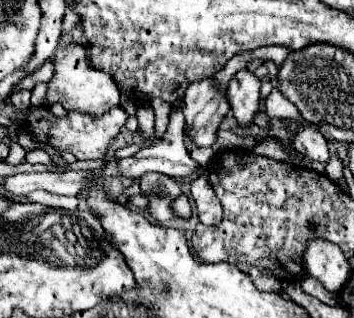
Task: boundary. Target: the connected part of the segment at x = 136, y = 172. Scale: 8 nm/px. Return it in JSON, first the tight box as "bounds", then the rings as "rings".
{"bounds":[104,110,196,180],"rings":[[[174,110],[170,114],[170,126],[168,126],[168,132],[164,136],[164,140],[154,140],[152,146],[142,146],[134,156],[128,156],[120,162],[110,162],[106,168],[104,168],[104,174],[106,176],[126,176],[130,180],[138,180],[142,174],[146,172],[160,172],[160,174],[166,174],[166,176],[172,176],[172,178],[182,178],[182,176],[190,176],[196,172],[196,162],[190,158],[186,146],[182,144],[182,130],[184,130],[184,114],[182,110]]]}

